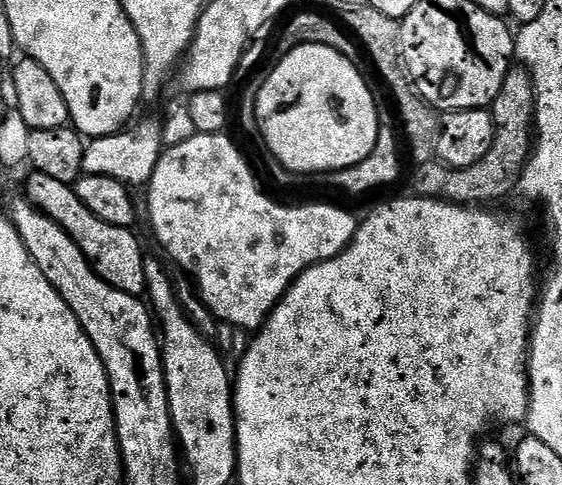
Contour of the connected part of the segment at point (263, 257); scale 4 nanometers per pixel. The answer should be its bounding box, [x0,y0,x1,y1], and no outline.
[147,133,359,332]

